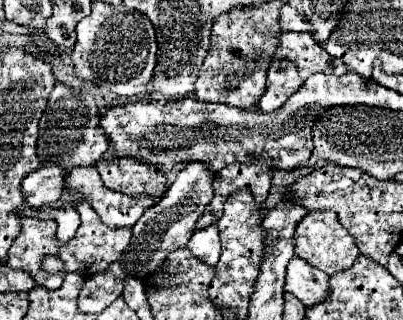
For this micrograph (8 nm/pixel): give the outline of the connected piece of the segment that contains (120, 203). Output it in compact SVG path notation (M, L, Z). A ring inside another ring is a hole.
M93 166L73 168L65 182L69 192L81 192L91 202L103 224L109 228L133 228L139 216L157 202L155 196L137 198L109 190Z

